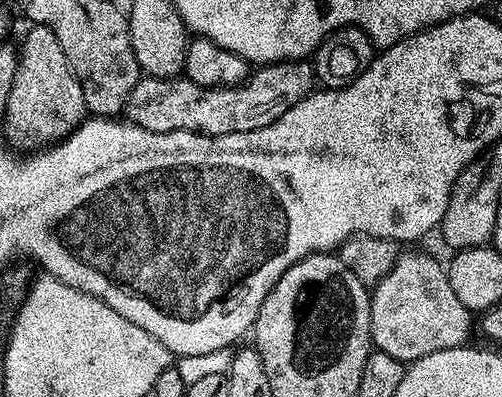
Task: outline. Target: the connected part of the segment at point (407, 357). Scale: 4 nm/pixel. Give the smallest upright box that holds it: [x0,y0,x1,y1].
[370,254,470,362]

